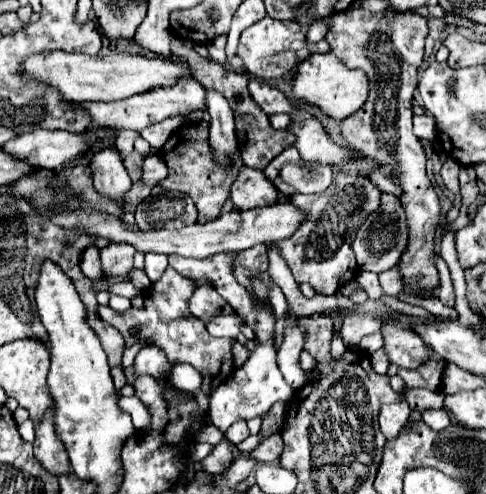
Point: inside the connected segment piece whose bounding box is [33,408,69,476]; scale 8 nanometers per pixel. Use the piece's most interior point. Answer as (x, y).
(49, 451)

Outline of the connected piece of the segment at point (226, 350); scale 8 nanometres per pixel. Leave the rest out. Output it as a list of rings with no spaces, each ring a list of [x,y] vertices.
[[[167,268],[163,272],[163,276],[157,282],[153,282],[151,288],[145,292],[145,302],[141,308],[129,308],[125,312],[115,312],[109,306],[99,306],[97,314],[107,324],[111,324],[113,328],[117,328],[123,334],[127,346],[133,346],[135,342],[153,344],[165,352],[171,366],[191,364],[203,376],[201,392],[205,396],[211,396],[217,390],[217,384],[221,384],[221,380],[227,380],[229,372],[233,372],[235,340],[209,336],[205,324],[191,316],[187,302],[193,296],[195,288],[197,286],[193,280],[187,280],[173,268]]]

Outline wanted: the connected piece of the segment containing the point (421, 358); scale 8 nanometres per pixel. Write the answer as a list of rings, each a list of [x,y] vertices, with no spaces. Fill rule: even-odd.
[[[395,320],[383,322],[381,326],[381,334],[383,334],[383,350],[389,358],[389,362],[401,366],[401,368],[417,368],[427,360],[427,350],[425,344],[421,340],[421,336],[417,336],[417,332],[413,332],[413,328],[405,328]]]

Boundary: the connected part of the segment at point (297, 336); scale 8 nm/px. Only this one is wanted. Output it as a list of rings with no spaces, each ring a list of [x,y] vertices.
[[[293,324],[285,328],[285,340],[277,352],[277,364],[281,374],[285,376],[287,384],[291,388],[301,388],[309,380],[305,378],[301,366],[299,366],[299,356],[303,350],[303,330]]]

